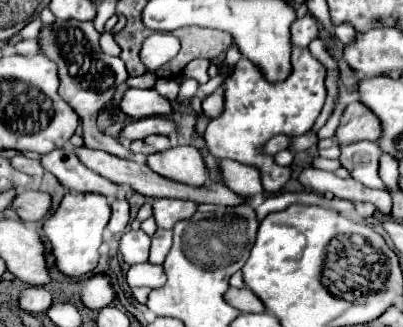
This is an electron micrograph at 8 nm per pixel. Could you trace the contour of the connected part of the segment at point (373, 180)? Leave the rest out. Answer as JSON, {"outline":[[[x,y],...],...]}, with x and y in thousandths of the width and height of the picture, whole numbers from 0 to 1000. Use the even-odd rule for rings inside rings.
{"outline":[[[881,434],[846,453],[846,502],[866,520],[876,550],[891,550],[896,563],[916,575],[955,575],[935,532],[945,459],[935,434]]]}

